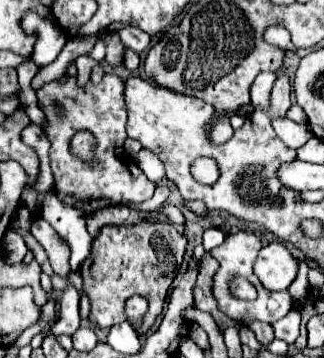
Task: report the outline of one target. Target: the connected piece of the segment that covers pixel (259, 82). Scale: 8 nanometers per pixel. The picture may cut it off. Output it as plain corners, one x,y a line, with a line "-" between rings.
263,72
255,78
251,86
251,104
255,108
265,108
269,104
269,96
271,96
271,88
275,80
277,80
275,72

